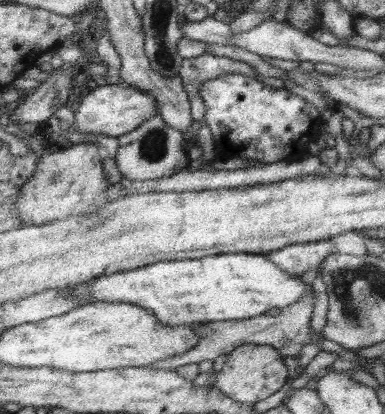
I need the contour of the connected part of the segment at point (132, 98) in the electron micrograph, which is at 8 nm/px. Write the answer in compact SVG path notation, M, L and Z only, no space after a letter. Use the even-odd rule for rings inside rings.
M126 84L99 86L91 90L81 100L78 110L74 114L71 126L79 134L101 134L101 136L119 137L136 130L144 121L158 114L153 98L137 88Z

